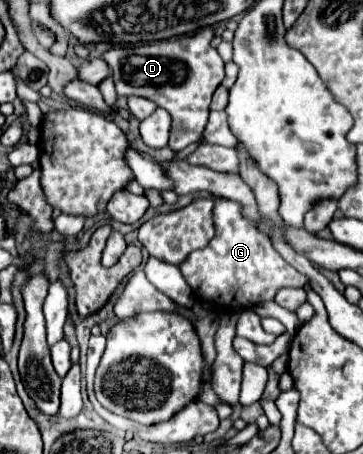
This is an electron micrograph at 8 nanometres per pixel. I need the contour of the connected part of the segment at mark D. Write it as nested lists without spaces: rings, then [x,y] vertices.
[[[199,29],[195,33],[157,41],[151,45],[131,45],[131,47],[113,47],[103,53],[105,63],[113,71],[117,93],[123,97],[141,95],[155,101],[159,107],[167,109],[173,117],[169,147],[181,151],[187,145],[201,139],[203,129],[209,117],[209,103],[213,91],[221,85],[223,59],[217,49],[211,47],[213,29]]]

